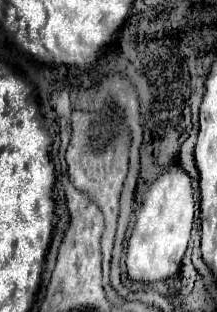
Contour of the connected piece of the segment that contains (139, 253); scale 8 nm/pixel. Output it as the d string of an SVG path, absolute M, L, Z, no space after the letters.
M177 163L169 165L165 173L161 173L153 185L147 189L141 209L137 213L135 229L131 233L127 245L127 273L133 281L163 281L177 273L181 259L185 255L191 227L193 227L193 185L191 175L183 171Z

